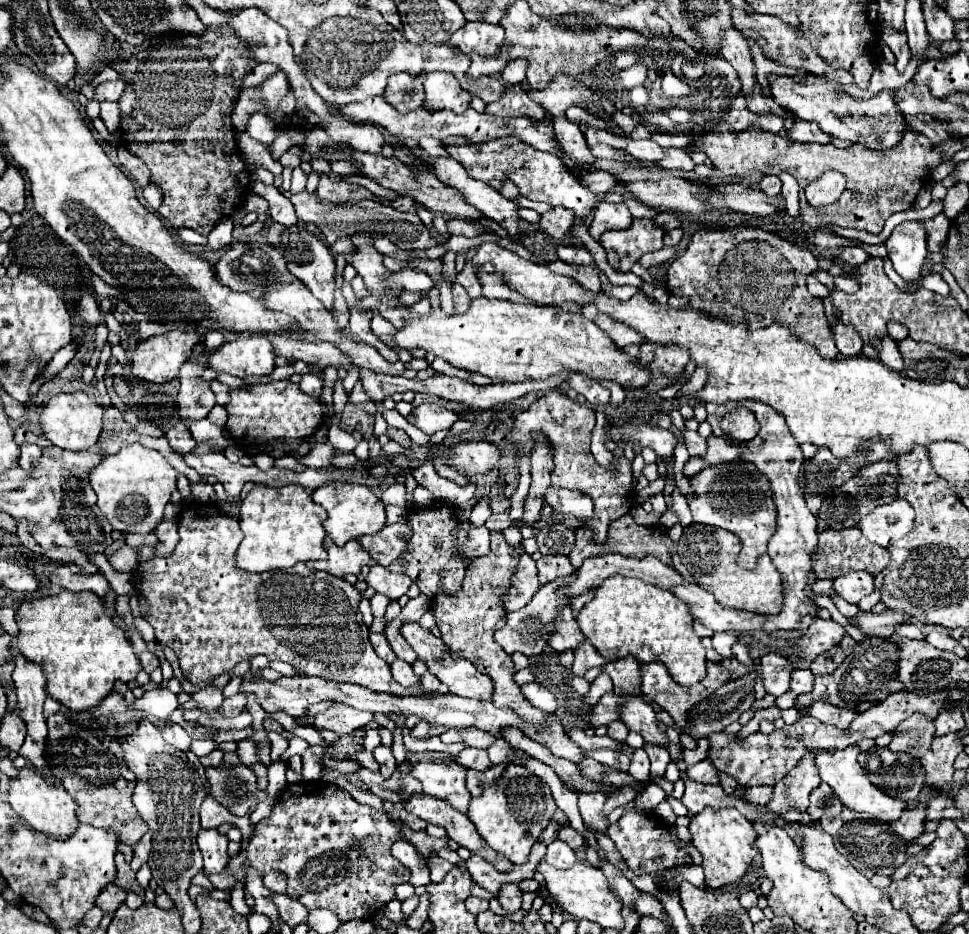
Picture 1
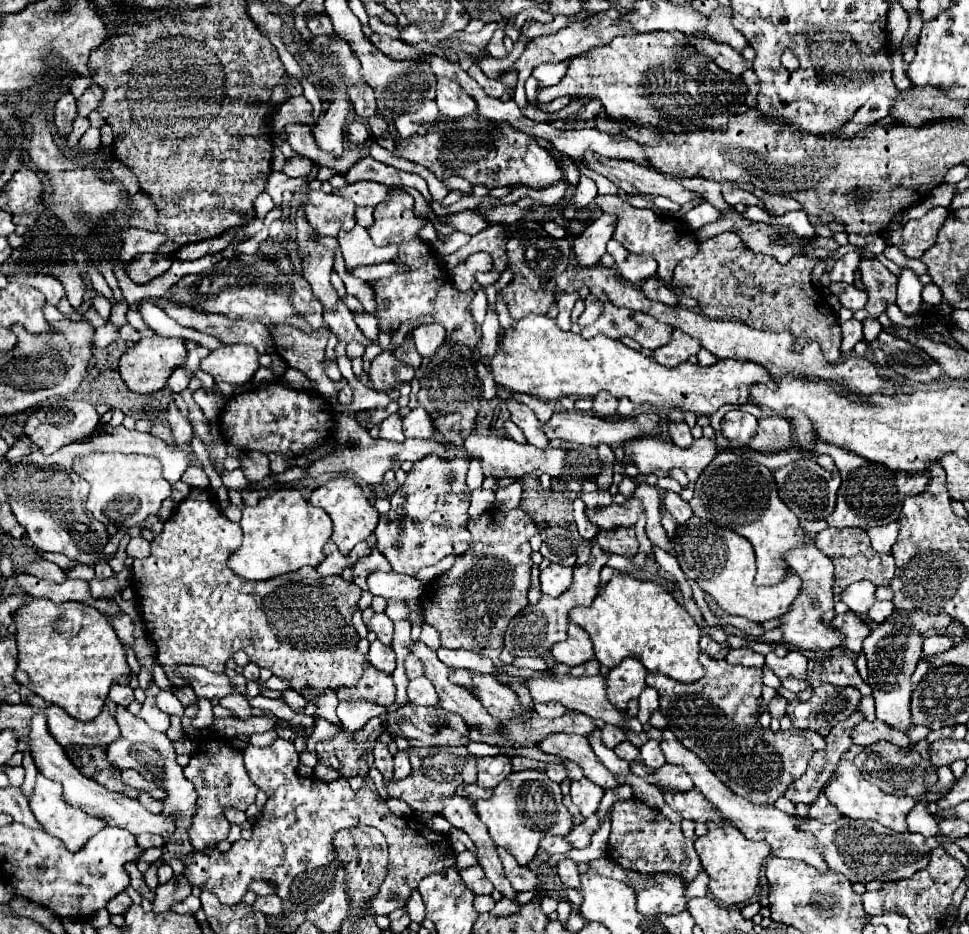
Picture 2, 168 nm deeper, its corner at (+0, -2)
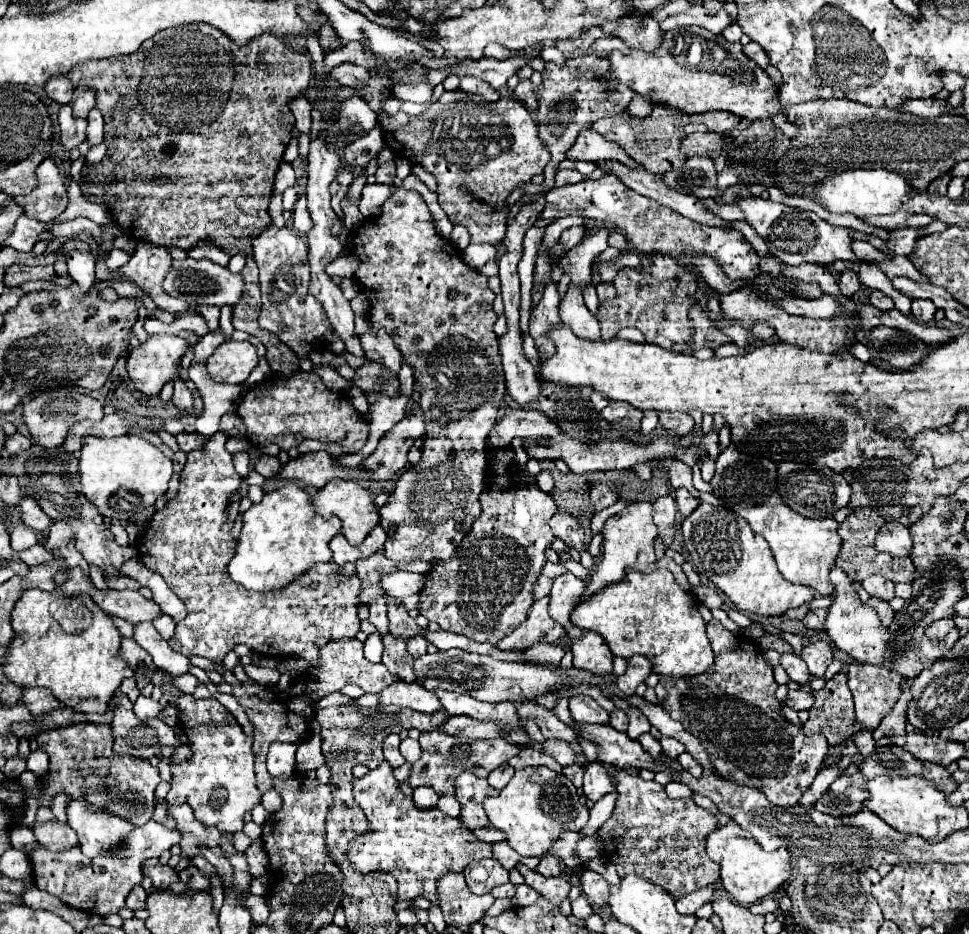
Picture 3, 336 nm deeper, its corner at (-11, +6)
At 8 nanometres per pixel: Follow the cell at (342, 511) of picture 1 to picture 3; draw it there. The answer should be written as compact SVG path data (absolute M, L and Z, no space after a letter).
M333 479L325 487L319 489L319 493L313 499L313 505L317 505L317 513L327 517L327 515L337 515L343 521L343 535L351 545L359 545L369 531L379 525L379 507L373 501L373 495L357 481L353 479Z

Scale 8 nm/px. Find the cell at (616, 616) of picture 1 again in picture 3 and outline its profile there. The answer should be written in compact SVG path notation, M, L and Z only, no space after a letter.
M655 569L647 575L629 571L621 583L605 587L589 603L579 603L571 613L571 623L579 629L597 631L615 657L645 655L659 675L691 677L713 667L713 651L705 635L707 623L699 613L699 605L693 595L677 585L667 569Z

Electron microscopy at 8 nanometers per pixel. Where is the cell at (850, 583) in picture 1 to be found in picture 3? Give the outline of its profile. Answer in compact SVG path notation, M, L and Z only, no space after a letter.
M871 575L867 577L863 583L863 589L871 595L871 597L877 597L881 601L891 601L895 597L895 591L893 591L893 581L881 577L881 575Z

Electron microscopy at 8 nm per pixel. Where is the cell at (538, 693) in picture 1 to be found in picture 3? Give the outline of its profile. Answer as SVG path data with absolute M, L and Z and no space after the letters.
M573 695L569 699L569 711L577 723L609 723L609 713L603 711L589 695Z

